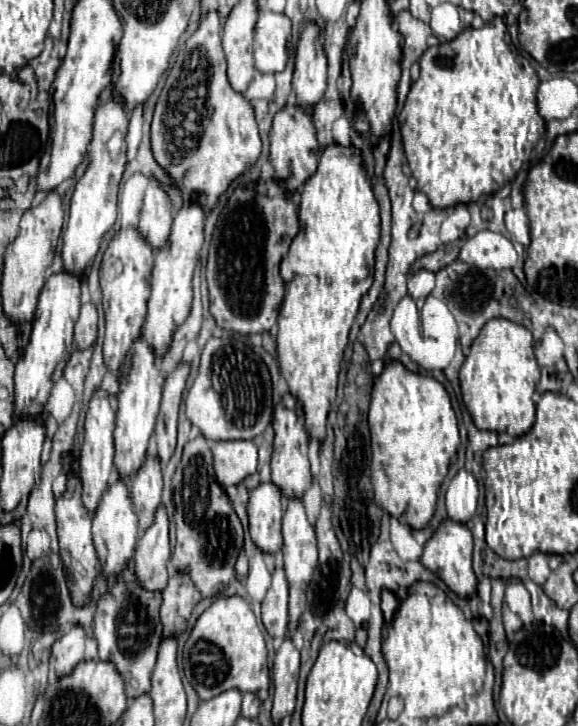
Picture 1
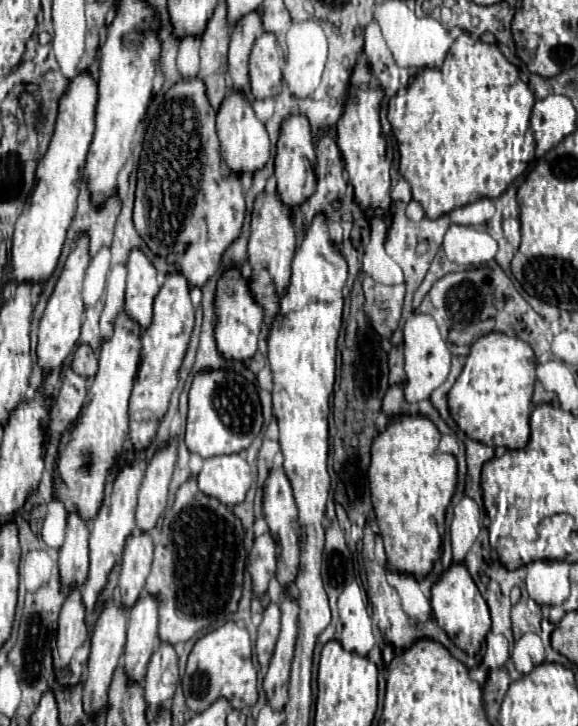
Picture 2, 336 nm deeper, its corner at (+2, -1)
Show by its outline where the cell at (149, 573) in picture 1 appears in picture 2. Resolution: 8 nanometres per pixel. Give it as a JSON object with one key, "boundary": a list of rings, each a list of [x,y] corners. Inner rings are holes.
{"boundary":[[[143,593],[129,611],[127,643],[125,643],[125,671],[131,679],[143,681],[147,663],[157,647],[159,601],[151,593]]]}

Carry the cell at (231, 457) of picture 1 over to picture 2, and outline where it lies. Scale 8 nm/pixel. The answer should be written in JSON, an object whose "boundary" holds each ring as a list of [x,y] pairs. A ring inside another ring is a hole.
{"boundary":[[[239,453],[217,455],[203,461],[197,479],[205,495],[233,507],[245,499],[251,487],[251,467]]]}

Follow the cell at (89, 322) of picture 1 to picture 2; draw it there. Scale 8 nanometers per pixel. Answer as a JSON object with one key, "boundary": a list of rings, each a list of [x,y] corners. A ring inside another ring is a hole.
{"boundary":[[[79,345],[73,353],[73,361],[71,361],[71,369],[81,375],[81,377],[93,377],[97,371],[97,359],[95,353],[89,345]]]}

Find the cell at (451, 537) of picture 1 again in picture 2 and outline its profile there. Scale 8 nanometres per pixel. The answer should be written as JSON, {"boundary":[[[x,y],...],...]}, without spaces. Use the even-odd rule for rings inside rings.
{"boundary":[[[451,563],[435,581],[435,585],[431,587],[431,609],[437,623],[447,631],[447,635],[455,641],[459,649],[467,651],[469,655],[475,655],[479,651],[481,641],[491,629],[491,617],[485,599],[481,597],[463,563]]]}

